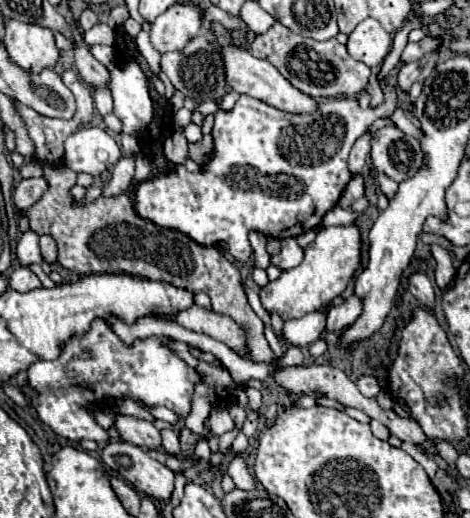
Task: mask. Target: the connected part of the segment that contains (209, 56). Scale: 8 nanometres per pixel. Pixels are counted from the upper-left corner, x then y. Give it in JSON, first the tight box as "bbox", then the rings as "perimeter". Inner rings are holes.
{"bbox":[160,28,226,104],"perimeter":[[[212,28],[194,38],[184,50],[162,54],[160,68],[176,90],[180,90],[184,96],[194,98],[196,102],[214,100],[220,104],[222,96],[226,94],[226,74],[224,74],[224,60],[220,54],[220,34]]]}

